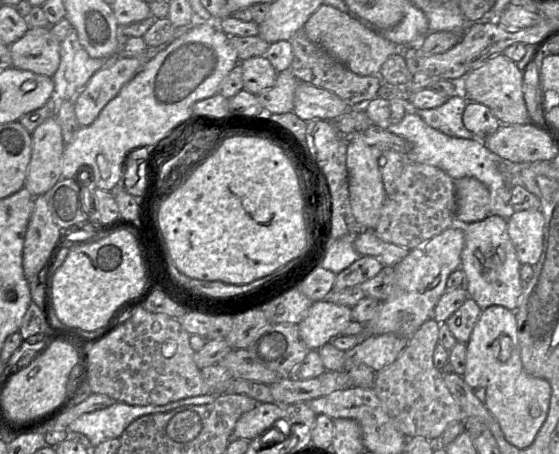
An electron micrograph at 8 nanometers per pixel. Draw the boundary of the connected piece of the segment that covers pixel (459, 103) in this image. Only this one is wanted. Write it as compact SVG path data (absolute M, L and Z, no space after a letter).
M461 91L444 104L431 109L412 109L430 127L452 137L476 138L463 124L462 116L468 100Z

